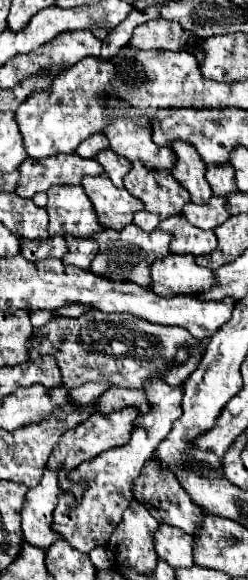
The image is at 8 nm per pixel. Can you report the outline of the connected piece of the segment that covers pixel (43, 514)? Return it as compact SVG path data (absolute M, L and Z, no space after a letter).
M45 469L45 477L41 485L27 491L23 515L23 533L25 539L39 547L41 551L49 551L49 547L59 541L59 533L51 529L53 525L53 509L57 505L57 473Z

